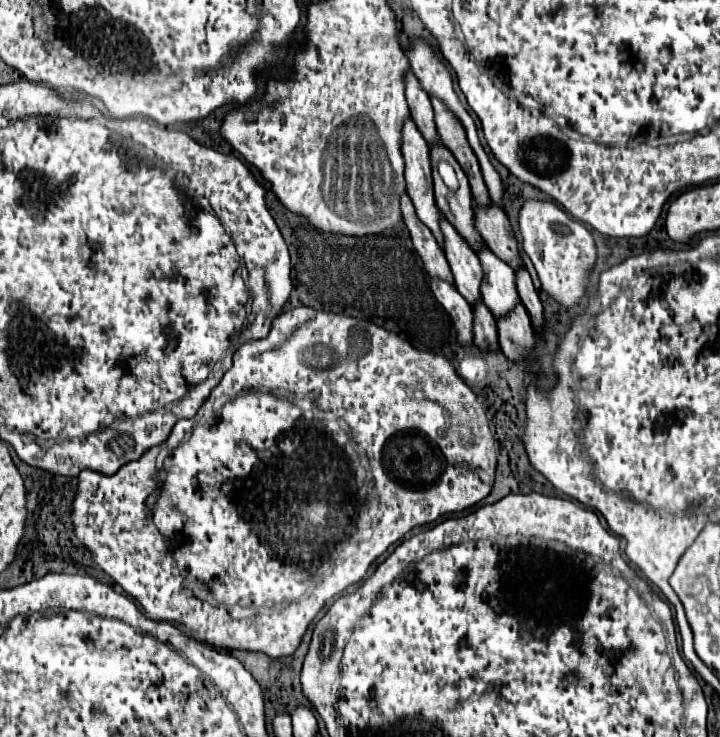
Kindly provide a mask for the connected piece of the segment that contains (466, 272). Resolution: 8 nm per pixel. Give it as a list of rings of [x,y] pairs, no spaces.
[[[446,216],[440,218],[440,230],[444,236],[444,254],[454,274],[454,284],[460,290],[460,294],[470,304],[474,304],[480,298],[480,260],[476,252],[470,248],[470,244],[460,236],[460,232],[446,220]]]

